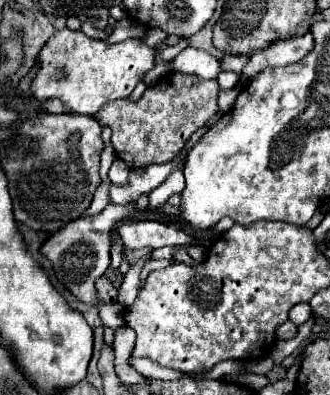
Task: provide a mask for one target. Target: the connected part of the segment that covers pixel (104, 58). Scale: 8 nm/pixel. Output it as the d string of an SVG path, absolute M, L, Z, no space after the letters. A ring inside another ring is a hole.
M60 29L56 31L46 45L42 47L40 55L40 71L32 81L32 95L38 101L46 101L50 97L58 97L70 107L72 113L80 115L94 115L104 103L126 99L134 87L142 81L142 77L154 67L156 63L156 49L148 47L140 39L126 39L122 43L108 45L100 39L90 39L82 31ZM56 69L66 71L64 81L52 79Z

